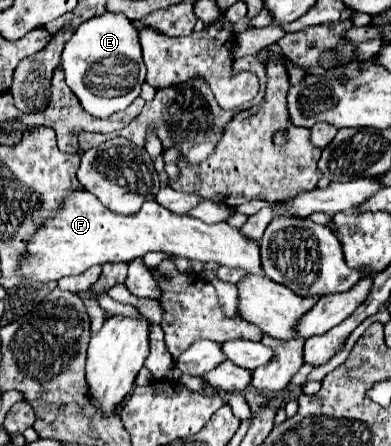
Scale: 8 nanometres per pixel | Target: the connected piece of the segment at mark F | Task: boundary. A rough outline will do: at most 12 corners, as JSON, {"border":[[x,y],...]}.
{"border":[[62,198],[16,276],[52,282],[148,252],[262,272],[260,246],[226,222],[156,200],[114,214]]}

